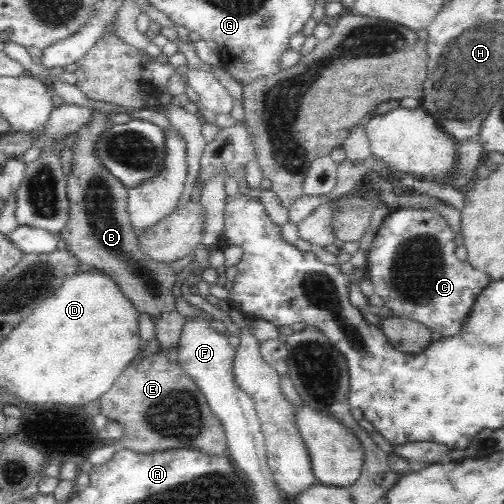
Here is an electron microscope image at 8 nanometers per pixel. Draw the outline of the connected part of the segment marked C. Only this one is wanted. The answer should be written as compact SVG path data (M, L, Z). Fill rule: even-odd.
M416 208L391 212L367 252L366 275L374 285L375 301L387 306L394 317L419 322L442 337L459 334L479 294L491 282L486 273L472 269L468 261L457 257L455 235L438 212Z

